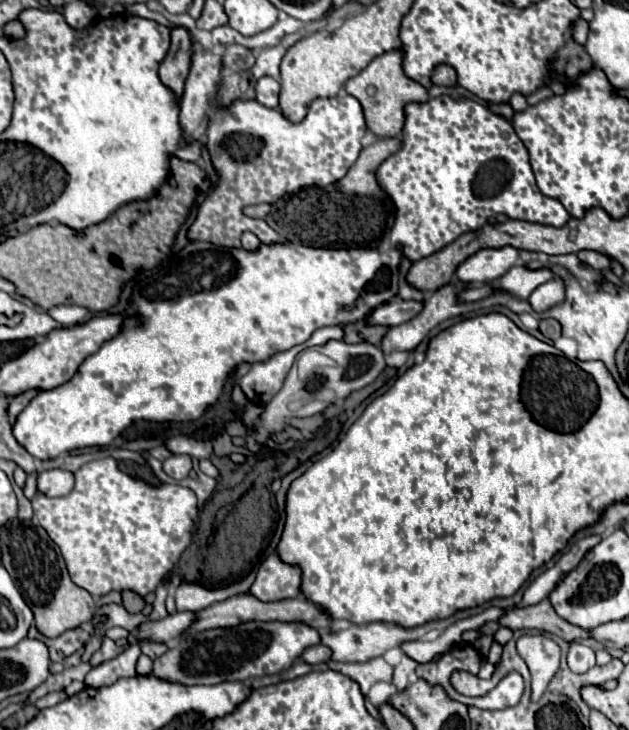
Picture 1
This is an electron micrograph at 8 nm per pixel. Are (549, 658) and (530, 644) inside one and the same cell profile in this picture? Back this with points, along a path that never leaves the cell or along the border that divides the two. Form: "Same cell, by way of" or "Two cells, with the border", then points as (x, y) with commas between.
Same cell, by way of (548, 659)

